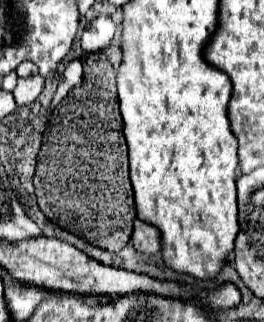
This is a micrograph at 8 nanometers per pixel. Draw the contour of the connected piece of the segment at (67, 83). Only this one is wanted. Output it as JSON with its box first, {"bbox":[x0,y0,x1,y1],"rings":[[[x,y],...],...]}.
{"bbox":[52,58,84,106],"rings":[[[74,58],[74,60],[66,66],[66,70],[62,72],[62,80],[60,80],[58,90],[56,90],[56,94],[54,94],[54,100],[52,100],[54,106],[56,106],[76,84],[82,82],[82,74],[84,74],[84,70],[82,70],[82,58]]]}

